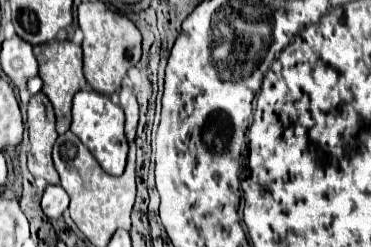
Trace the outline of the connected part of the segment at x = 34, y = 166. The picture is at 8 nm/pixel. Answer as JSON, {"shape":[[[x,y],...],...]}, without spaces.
{"shape":[[[38,92],[28,102],[28,136],[30,136],[30,152],[28,152],[28,170],[36,178],[44,178],[48,184],[58,184],[58,172],[52,164],[52,146],[56,142],[54,128],[54,108],[46,94]]]}

